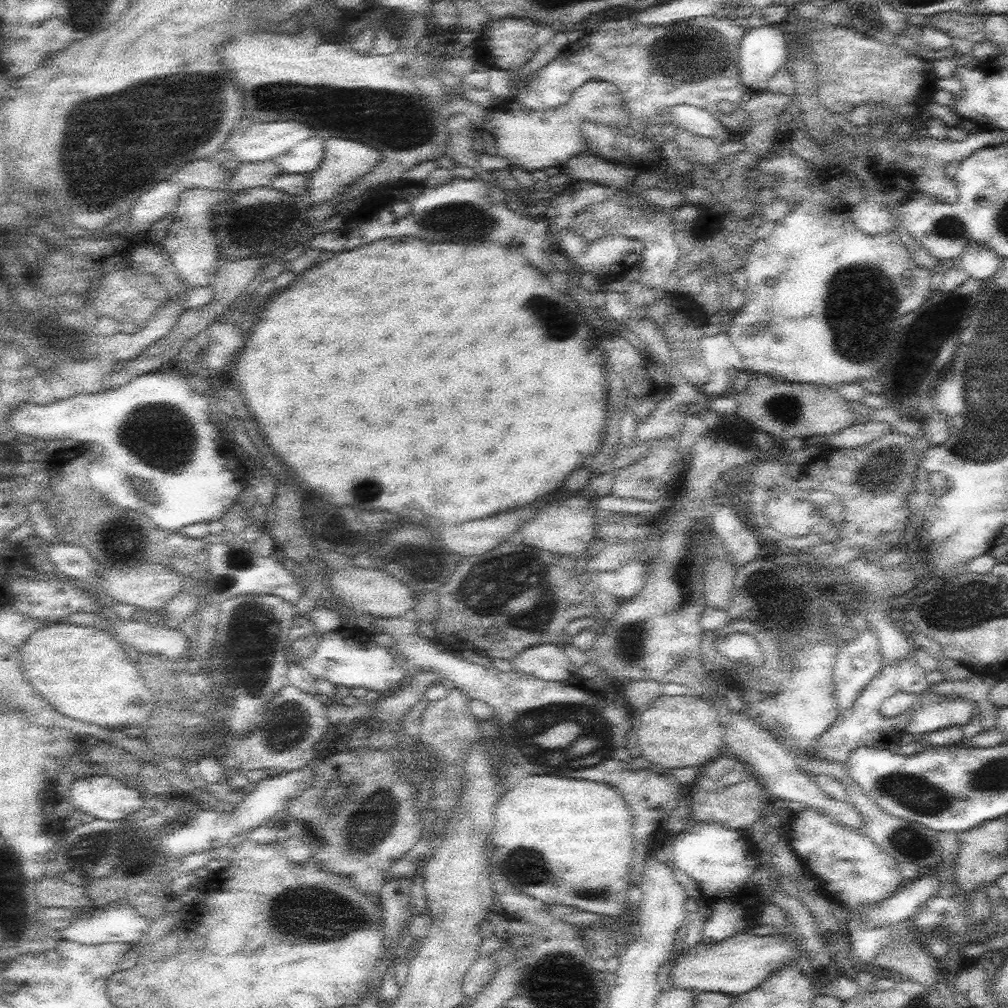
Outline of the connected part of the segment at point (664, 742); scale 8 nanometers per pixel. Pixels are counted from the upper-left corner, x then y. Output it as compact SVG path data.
M661 695L648 706L639 722L635 730L642 756L663 768L702 768L718 759L726 749L725 728L720 723L716 708L698 696Z

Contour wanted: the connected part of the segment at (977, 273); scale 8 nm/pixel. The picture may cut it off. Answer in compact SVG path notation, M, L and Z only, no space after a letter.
M970 243L958 262L969 278L986 281L998 273L1000 260L991 248Z

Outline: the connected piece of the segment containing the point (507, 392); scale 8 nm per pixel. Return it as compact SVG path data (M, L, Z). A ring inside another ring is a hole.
M393 238L382 239L374 244L363 244L356 247L354 252L346 251L344 254L338 254L334 258L330 258L328 262L308 270L302 274L300 280L296 280L288 292L284 290L282 294L274 296L274 294L264 301L261 310L256 318L255 324L250 328L245 345L237 356L236 378L237 387L240 389L243 398L246 398L248 412L252 410L252 414L256 416L256 420L260 422L264 434L270 440L272 450L292 468L296 470L296 476L308 486L308 489L318 490L322 492L322 500L335 504L336 506L353 506L360 510L384 510L384 512L392 512L392 514L402 514L402 512L410 512L412 508L426 512L426 516L430 518L438 518L440 525L446 524L464 524L468 520L480 520L480 518L488 518L494 516L498 512L504 512L510 508L525 507L526 505L537 502L541 496L546 496L550 492L564 485L565 481L576 469L584 466L601 447L603 442L602 436L605 436L605 428L608 424L608 390L609 382L605 371L605 352L602 344L600 344L600 332L598 325L594 320L588 317L586 309L578 304L576 299L568 295L566 288L555 289L550 282L550 278L542 271L528 264L526 256L522 256L516 250L510 250L506 246L500 244L486 244L486 246L466 246L462 250L462 244L426 244L418 238Z

